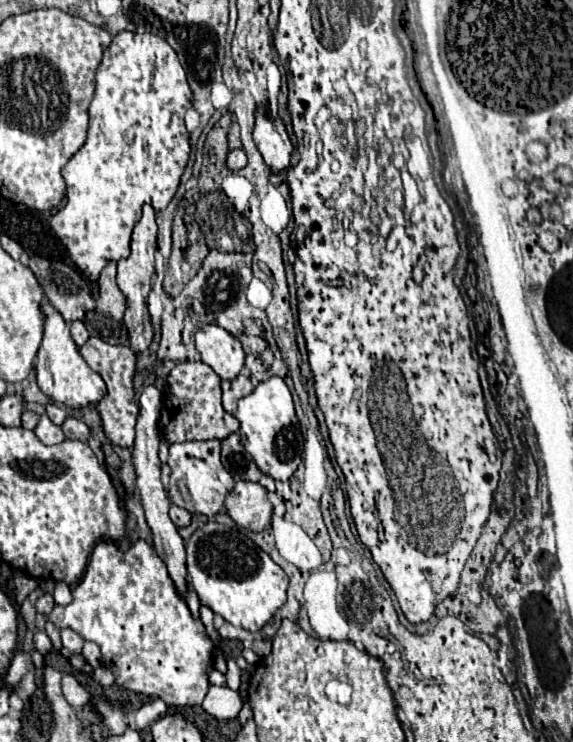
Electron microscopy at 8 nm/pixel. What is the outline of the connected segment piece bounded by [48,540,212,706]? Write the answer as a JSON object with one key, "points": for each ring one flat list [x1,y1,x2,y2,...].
{"points":[[144,540,122,552,114,542,96,544,86,572,78,586,72,588,72,604,54,606,48,620,58,628,72,628,84,640,100,646,102,664,114,672,116,684,130,692,162,698,168,706,196,706,202,704,208,692,206,670,212,656,212,640,206,636,200,620,194,620,186,602,174,588,164,562]]}

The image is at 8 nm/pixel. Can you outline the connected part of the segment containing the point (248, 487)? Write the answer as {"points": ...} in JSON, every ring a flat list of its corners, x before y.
{"points":[[236,482,232,492,226,496,226,510,238,526,252,532,262,532,272,520,268,490,256,482]]}

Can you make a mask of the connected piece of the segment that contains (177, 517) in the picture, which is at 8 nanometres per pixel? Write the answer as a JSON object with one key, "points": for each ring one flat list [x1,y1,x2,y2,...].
{"points":[[172,504,172,506,170,506,170,518,172,518,172,522,174,522,176,526,180,526,180,528,190,524,190,512,188,512,186,508,176,506,176,504]]}

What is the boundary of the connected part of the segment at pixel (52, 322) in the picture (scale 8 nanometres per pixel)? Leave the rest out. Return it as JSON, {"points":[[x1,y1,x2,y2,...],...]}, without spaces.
{"points":[[42,298,40,308,44,312,44,336,42,336,42,344,38,348,38,356,34,362,40,390,46,396,50,396,54,402,62,402,62,404,72,406,72,408,90,406,90,404,98,402,106,394,104,380,80,356,78,346,72,340,68,324,60,316,60,312,56,312,56,308,52,308,52,304,46,298]]}

